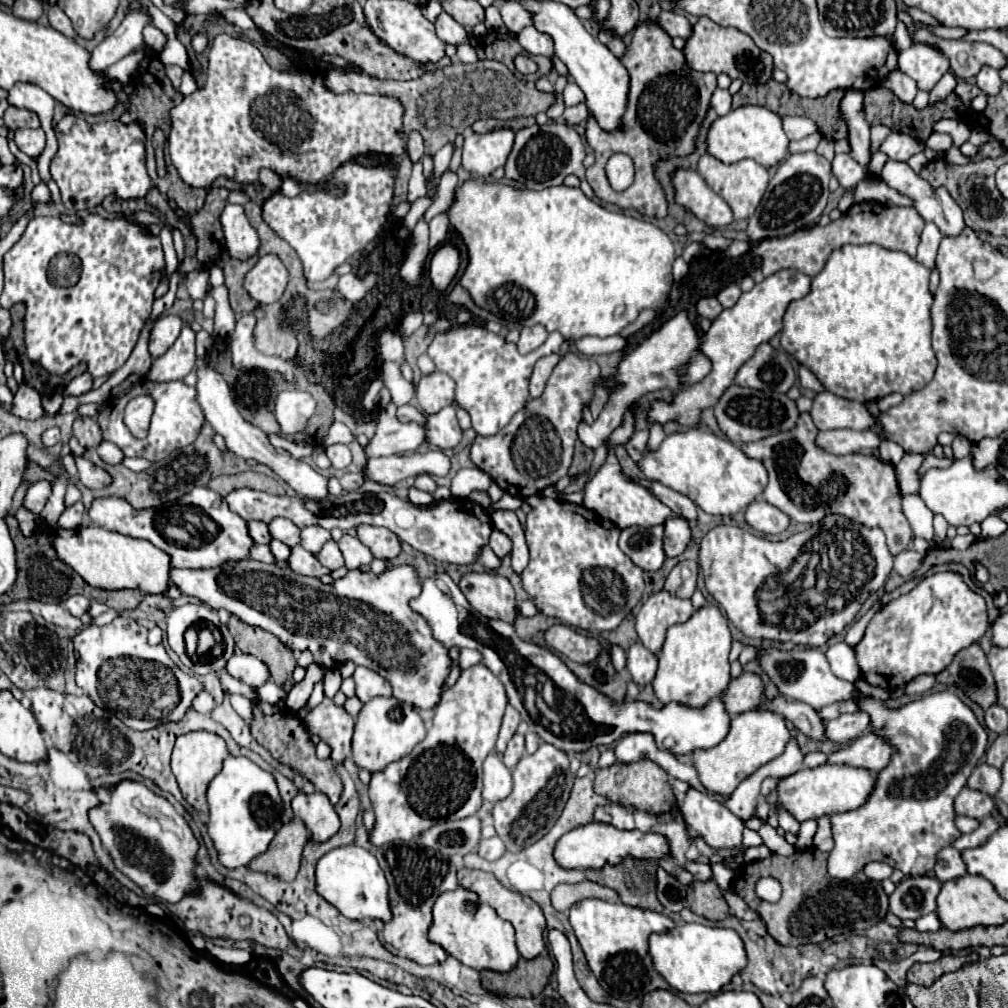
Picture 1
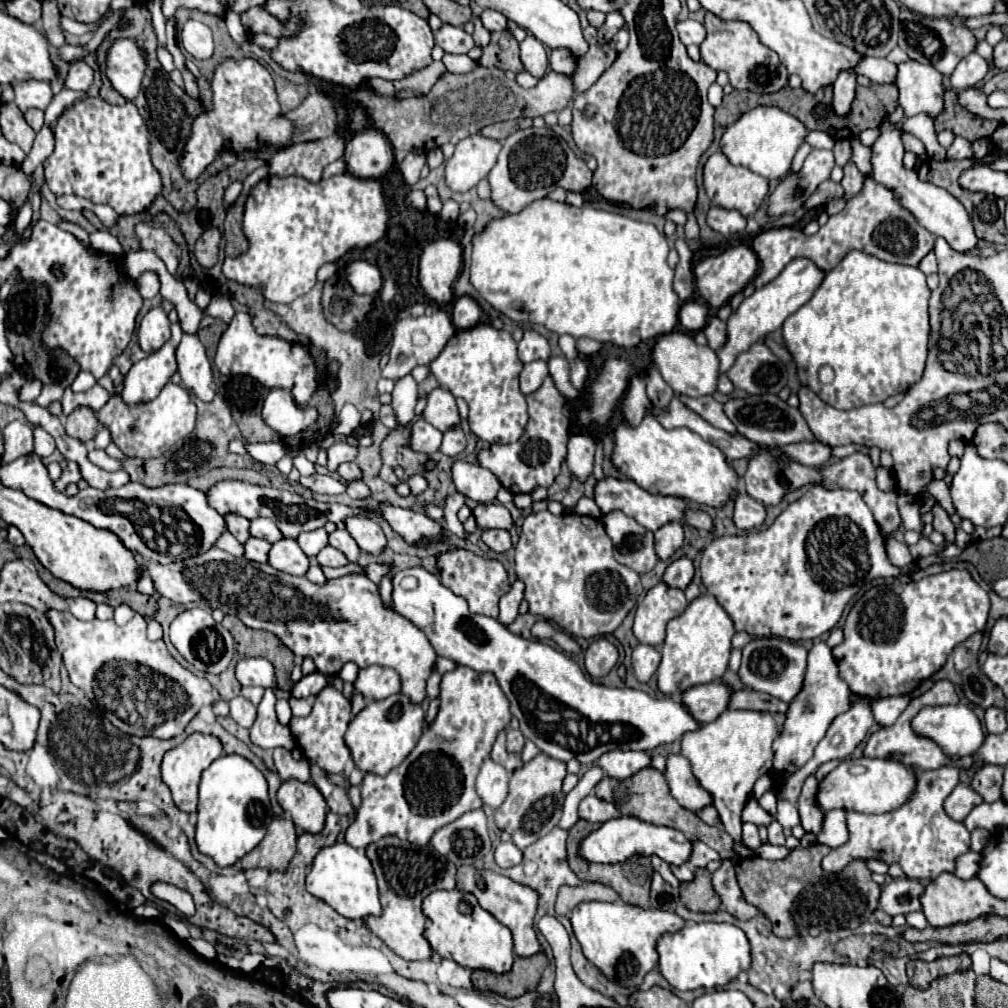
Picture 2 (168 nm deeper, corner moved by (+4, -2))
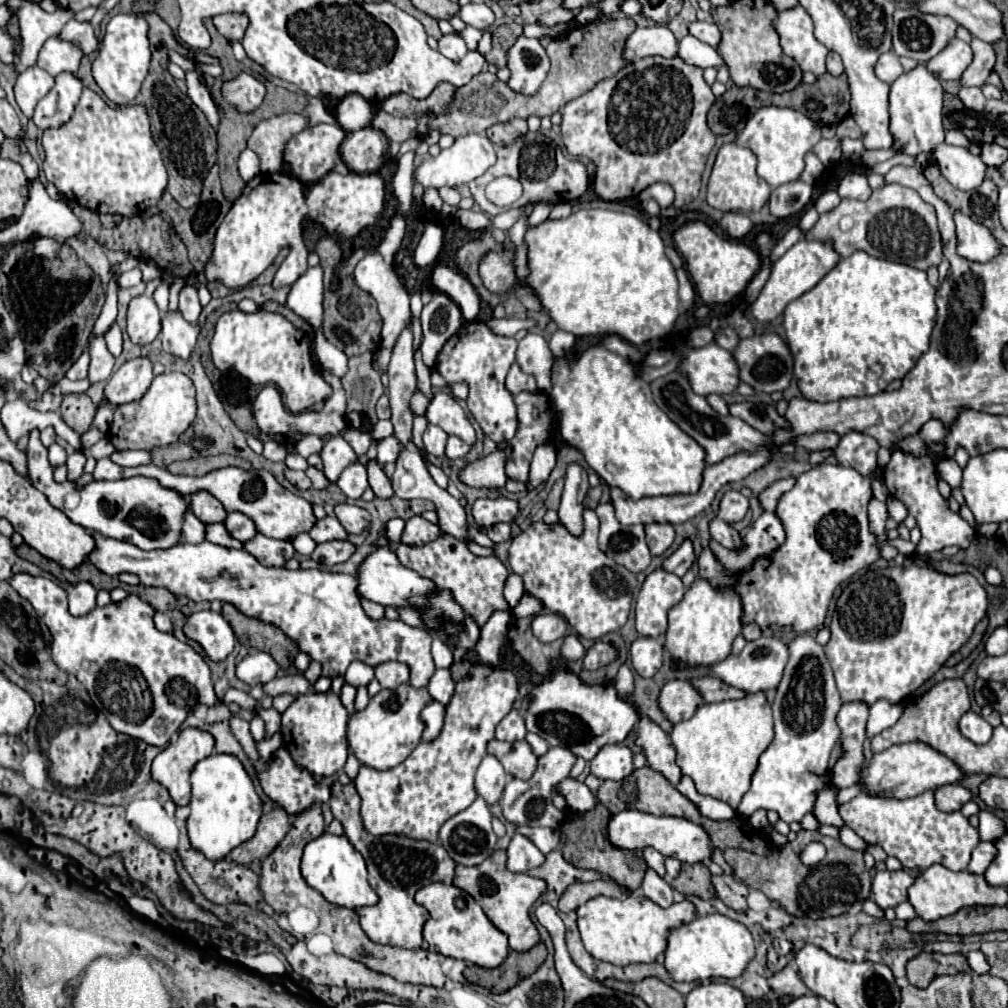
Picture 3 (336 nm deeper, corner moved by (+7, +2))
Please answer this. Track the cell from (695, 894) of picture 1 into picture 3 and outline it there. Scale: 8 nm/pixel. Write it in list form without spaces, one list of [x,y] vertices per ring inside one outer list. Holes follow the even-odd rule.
[[[682,864],[680,874],[672,880],[672,888],[704,900],[716,896],[716,890],[710,882],[710,870],[704,864]]]

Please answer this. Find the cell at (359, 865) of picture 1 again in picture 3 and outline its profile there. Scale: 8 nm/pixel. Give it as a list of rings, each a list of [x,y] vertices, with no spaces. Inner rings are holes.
[[[324,832],[322,836],[310,840],[304,846],[300,868],[302,868],[302,876],[306,884],[318,890],[332,904],[358,910],[362,906],[372,906],[378,902],[376,892],[368,884],[366,862],[362,860],[362,854],[346,840],[346,836]]]

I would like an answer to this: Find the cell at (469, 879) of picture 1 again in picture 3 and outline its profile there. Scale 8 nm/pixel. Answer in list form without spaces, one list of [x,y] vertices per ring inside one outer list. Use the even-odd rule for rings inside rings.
[[[506,850],[492,852],[490,858],[486,858],[478,866],[456,866],[454,886],[466,890],[484,910],[488,920],[508,936],[510,948],[516,952],[526,952],[532,946],[540,942],[540,934],[530,920],[530,908],[540,898],[540,894],[546,890],[546,882],[542,878],[532,878],[528,874],[514,874],[506,868]]]

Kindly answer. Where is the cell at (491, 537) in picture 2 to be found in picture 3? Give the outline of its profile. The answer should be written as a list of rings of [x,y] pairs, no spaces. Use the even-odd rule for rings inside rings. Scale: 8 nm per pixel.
[[[496,524],[496,526],[492,526],[486,534],[488,534],[490,540],[496,542],[496,544],[506,542],[506,540],[510,540],[510,524]]]

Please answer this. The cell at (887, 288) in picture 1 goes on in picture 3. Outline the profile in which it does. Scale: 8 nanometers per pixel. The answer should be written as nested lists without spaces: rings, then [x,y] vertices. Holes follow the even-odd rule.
[[[854,252],[848,258],[842,258],[812,290],[808,290],[806,294],[802,294],[800,298],[792,300],[786,310],[784,310],[784,330],[786,330],[786,340],[790,346],[790,352],[794,356],[794,376],[798,382],[798,388],[802,392],[802,398],[806,400],[814,400],[814,402],[834,402],[834,400],[842,400],[842,398],[852,398],[852,396],[872,396],[878,392],[884,392],[886,386],[892,380],[902,380],[918,362],[918,358],[928,350],[930,346],[930,334],[932,328],[936,324],[936,302],[934,302],[934,294],[936,288],[930,286],[926,272],[910,268],[906,264],[898,264],[898,262],[890,262],[890,260],[882,260],[882,258],[874,258],[866,252]]]

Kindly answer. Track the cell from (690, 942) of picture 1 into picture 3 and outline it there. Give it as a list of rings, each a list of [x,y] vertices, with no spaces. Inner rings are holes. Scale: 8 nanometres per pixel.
[[[722,914],[694,918],[690,924],[670,930],[664,966],[676,982],[694,982],[708,978],[738,978],[754,958],[754,940],[748,928]]]

